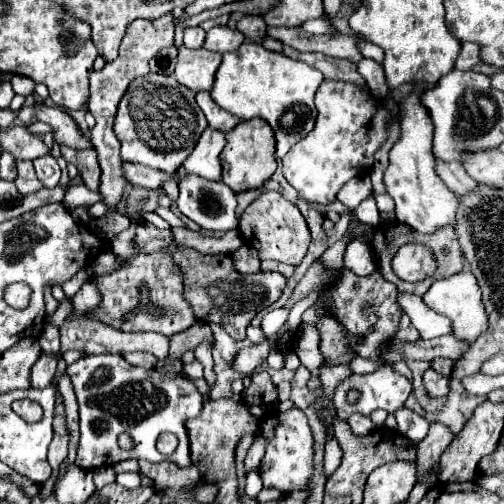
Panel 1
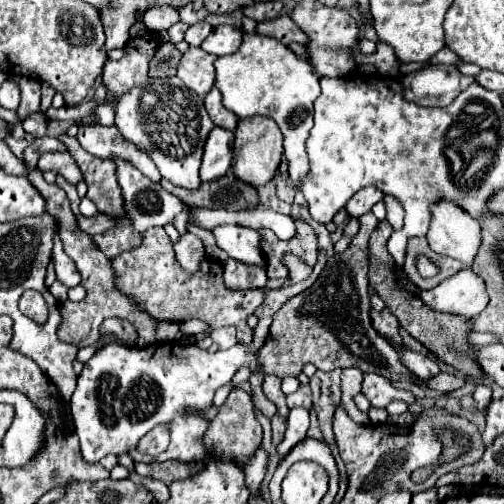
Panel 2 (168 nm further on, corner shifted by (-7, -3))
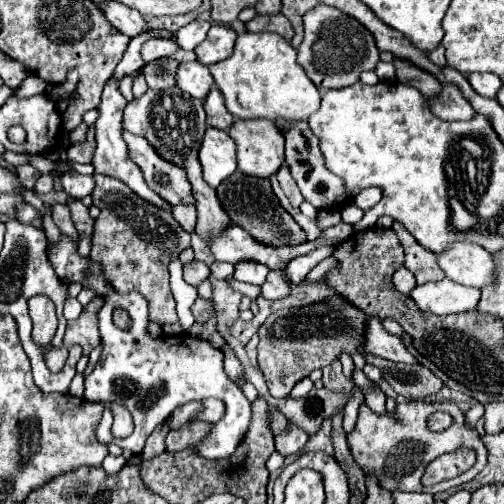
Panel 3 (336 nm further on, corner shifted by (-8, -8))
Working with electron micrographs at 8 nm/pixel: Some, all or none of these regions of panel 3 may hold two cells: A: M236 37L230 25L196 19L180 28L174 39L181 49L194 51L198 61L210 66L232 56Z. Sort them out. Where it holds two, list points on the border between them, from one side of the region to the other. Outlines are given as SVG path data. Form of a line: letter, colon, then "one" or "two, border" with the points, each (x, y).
A: two, border (213, 23), (207, 30), (205, 38), (192, 50)

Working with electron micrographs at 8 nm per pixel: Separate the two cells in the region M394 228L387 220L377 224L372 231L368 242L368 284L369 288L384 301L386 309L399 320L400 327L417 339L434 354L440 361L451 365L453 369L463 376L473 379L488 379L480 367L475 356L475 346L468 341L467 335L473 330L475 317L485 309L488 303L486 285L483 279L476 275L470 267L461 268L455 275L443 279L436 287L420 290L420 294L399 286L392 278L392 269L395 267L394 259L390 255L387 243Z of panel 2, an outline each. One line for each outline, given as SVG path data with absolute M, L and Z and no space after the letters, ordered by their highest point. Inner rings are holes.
M387 220L377 224L375 231L372 231L368 242L368 284L369 288L384 301L386 309L399 320L400 327L417 339L426 348L426 351L434 354L440 361L451 365L453 369L462 373L463 376L473 379L488 379L480 367L475 356L475 346L468 341L467 335L473 330L473 321L463 318L461 315L452 313L440 313L426 307L418 295L399 286L396 279L392 278L392 269L395 267L394 259L390 255L387 243L394 228Z
M470 267L461 268L436 287L420 290L418 297L433 311L461 315L472 321L488 303L485 282Z

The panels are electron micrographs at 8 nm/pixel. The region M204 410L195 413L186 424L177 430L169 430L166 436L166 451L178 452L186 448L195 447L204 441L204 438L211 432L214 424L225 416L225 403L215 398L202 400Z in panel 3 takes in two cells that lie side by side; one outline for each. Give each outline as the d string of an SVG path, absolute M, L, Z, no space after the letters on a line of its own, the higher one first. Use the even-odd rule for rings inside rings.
M206 398L202 400L202 405L204 406L204 410L200 413L195 413L192 416L192 419L189 421L192 422L194 420L202 420L205 422L210 422L210 424L216 424L223 416L225 416L225 403L219 401L219 399L215 398Z
M202 420L188 421L177 430L169 430L166 436L166 451L178 452L186 448L195 447L204 441L214 427L214 423L205 422Z

